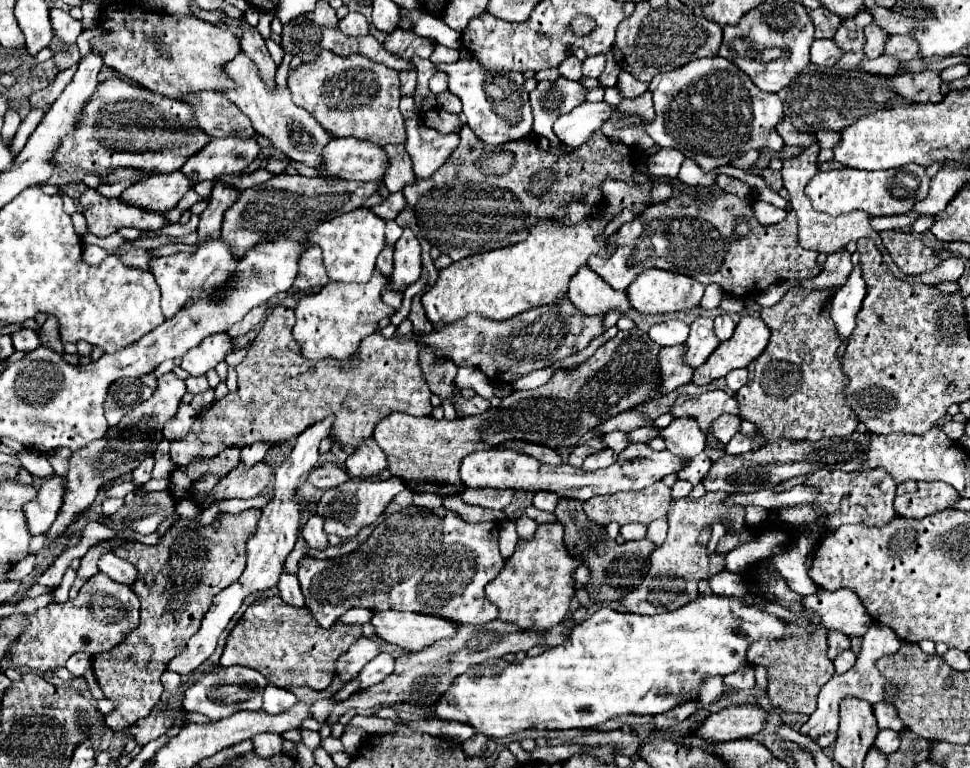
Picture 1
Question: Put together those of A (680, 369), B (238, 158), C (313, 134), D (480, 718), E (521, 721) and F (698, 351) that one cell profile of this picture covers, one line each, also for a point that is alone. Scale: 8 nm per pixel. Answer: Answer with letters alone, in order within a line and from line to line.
A
B
C
D E
F

